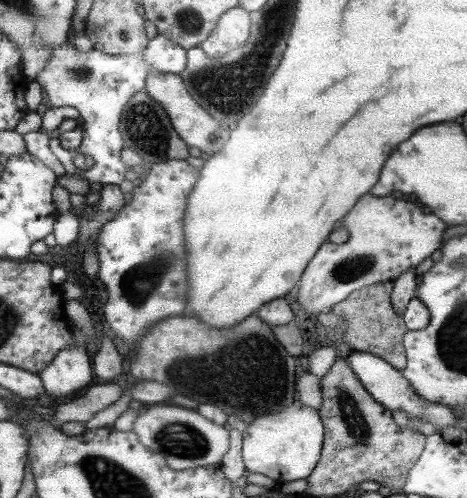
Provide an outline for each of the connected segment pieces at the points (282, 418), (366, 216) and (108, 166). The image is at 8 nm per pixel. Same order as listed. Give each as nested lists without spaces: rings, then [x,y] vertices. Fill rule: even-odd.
[[[297,399],[278,414],[256,418],[243,434],[242,454],[248,472],[292,482],[308,478],[321,457],[324,424],[319,412]]]
[[[366,193],[344,216],[343,226],[349,232],[348,240],[344,244],[329,242],[320,246],[300,280],[298,305],[308,315],[329,314],[355,290],[376,283],[393,282],[402,273],[416,269],[435,250],[442,250],[443,234],[448,224],[434,214],[425,214],[404,198],[397,199],[391,194],[377,197]]]
[[[157,34],[144,51],[131,55],[106,54],[98,49],[92,52],[78,50],[73,40],[56,44],[48,68],[38,76],[38,82],[46,91],[51,108],[73,106],[80,112],[83,120],[84,142],[77,150],[68,150],[60,146],[60,138],[51,138],[52,150],[70,175],[87,179],[90,184],[100,182],[105,185],[119,185],[126,181],[130,167],[124,162],[123,152],[127,146],[124,138],[122,121],[125,109],[138,92],[147,89],[148,76],[152,71],[164,74],[180,74],[187,66],[187,50],[177,42]],[[77,153],[87,154],[95,160],[95,165],[88,170],[78,169],[74,164]]]

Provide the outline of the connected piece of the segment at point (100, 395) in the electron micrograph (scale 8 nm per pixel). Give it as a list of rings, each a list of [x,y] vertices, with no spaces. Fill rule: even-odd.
[[[115,382],[89,387],[83,397],[58,406],[55,418],[51,422],[59,430],[66,422],[90,422],[100,410],[106,410],[122,399],[126,391],[126,388]]]

